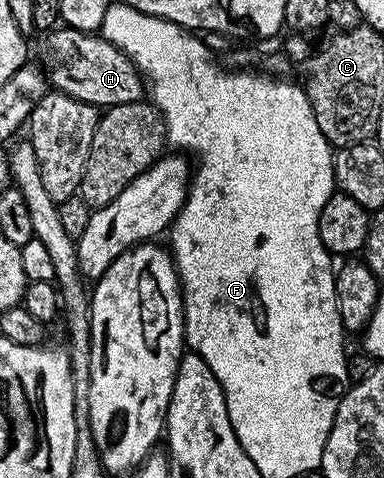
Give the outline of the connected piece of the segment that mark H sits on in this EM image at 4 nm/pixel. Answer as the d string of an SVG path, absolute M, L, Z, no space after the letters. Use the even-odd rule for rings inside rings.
M65 25L59 26L59 31L54 31L47 37L46 43L50 46L50 59L54 64L48 67L48 83L53 90L62 91L68 97L76 97L93 107L105 109L116 105L128 105L139 102L143 98L144 76L136 64L130 60L120 49L112 46L107 39L98 33L77 31Z

